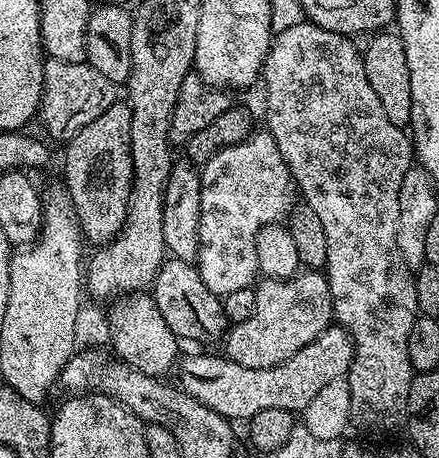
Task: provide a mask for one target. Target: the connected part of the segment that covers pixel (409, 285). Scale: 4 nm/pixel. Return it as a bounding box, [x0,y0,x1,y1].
[262,23,418,433]

